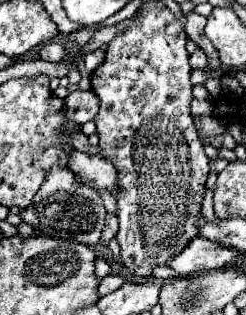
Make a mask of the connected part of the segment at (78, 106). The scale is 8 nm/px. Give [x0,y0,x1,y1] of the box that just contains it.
[65,90,99,124]

